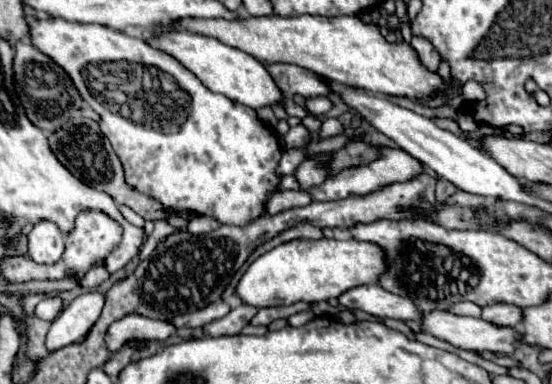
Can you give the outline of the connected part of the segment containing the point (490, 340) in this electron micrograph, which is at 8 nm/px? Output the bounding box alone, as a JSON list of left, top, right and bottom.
[421,311,521,355]

